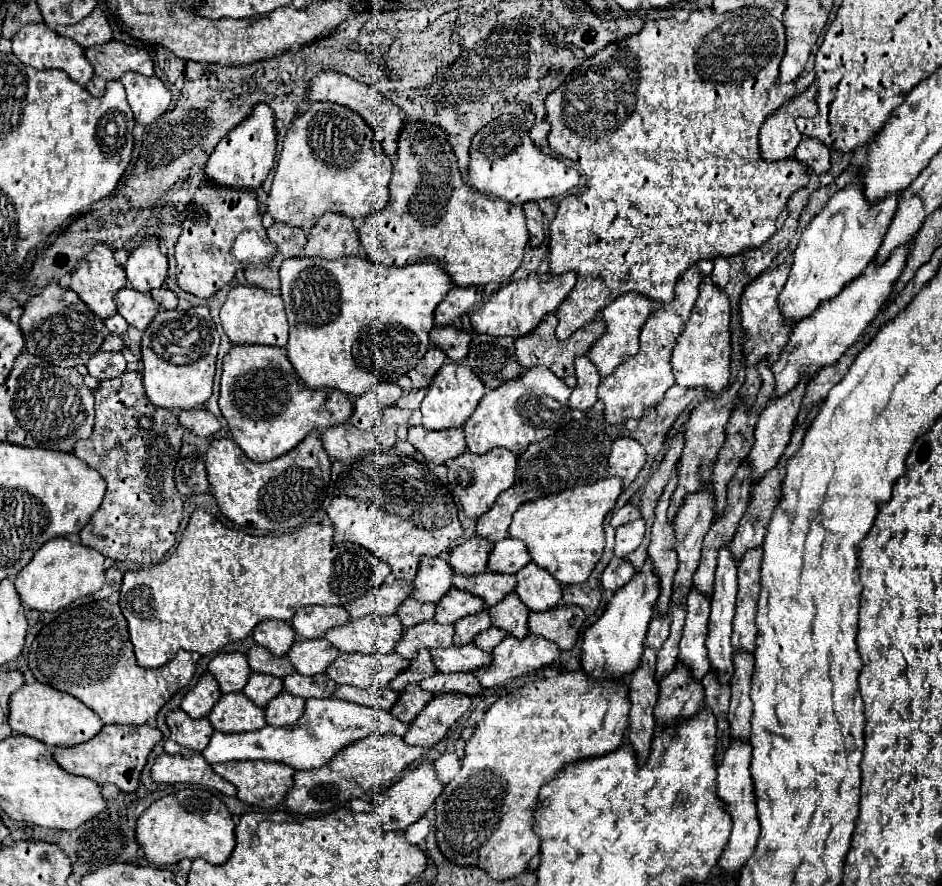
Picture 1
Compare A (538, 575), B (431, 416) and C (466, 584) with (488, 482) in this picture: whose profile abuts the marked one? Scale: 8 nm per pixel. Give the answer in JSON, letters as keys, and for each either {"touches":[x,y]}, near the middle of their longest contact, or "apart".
{"A":"apart","B":"apart","C":"apart"}

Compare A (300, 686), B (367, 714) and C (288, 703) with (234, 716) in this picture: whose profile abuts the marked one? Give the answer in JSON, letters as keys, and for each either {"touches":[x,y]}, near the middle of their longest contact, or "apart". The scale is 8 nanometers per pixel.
{"A":"apart","B":{"touches":[240,732]},"C":{"touches":[264,717]}}

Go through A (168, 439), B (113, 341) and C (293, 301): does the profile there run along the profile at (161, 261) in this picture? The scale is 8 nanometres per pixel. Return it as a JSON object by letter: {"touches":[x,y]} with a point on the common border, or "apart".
{"A":"apart","B":"apart","C":"apart"}

